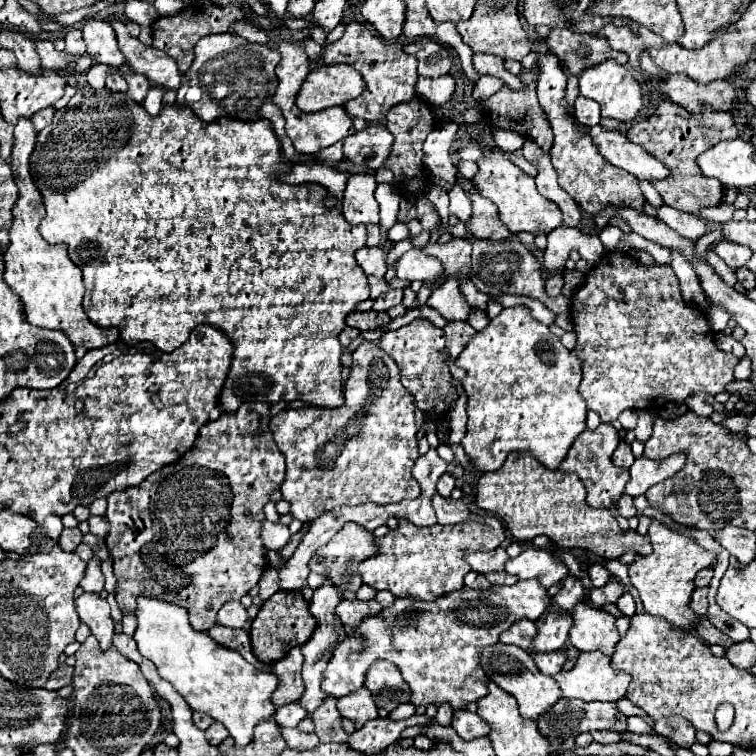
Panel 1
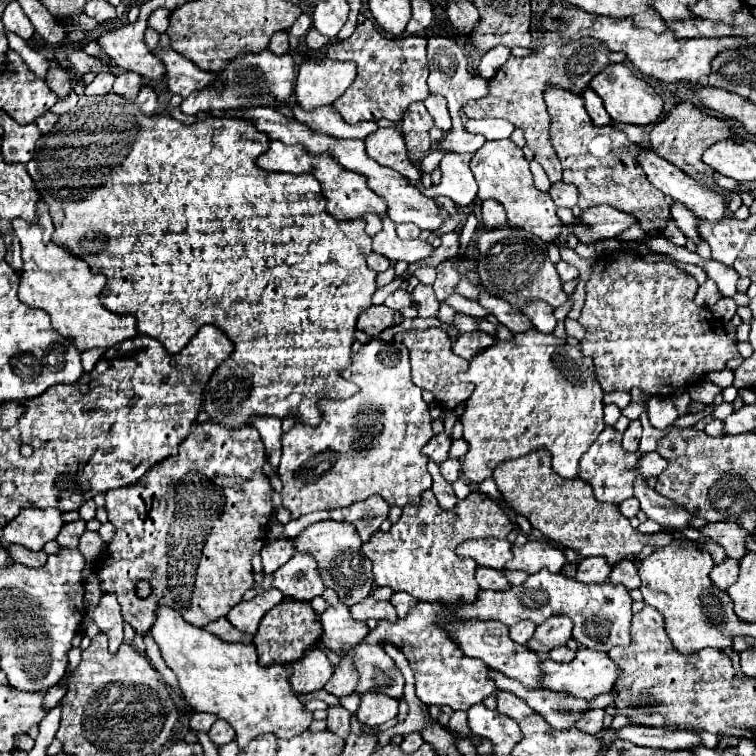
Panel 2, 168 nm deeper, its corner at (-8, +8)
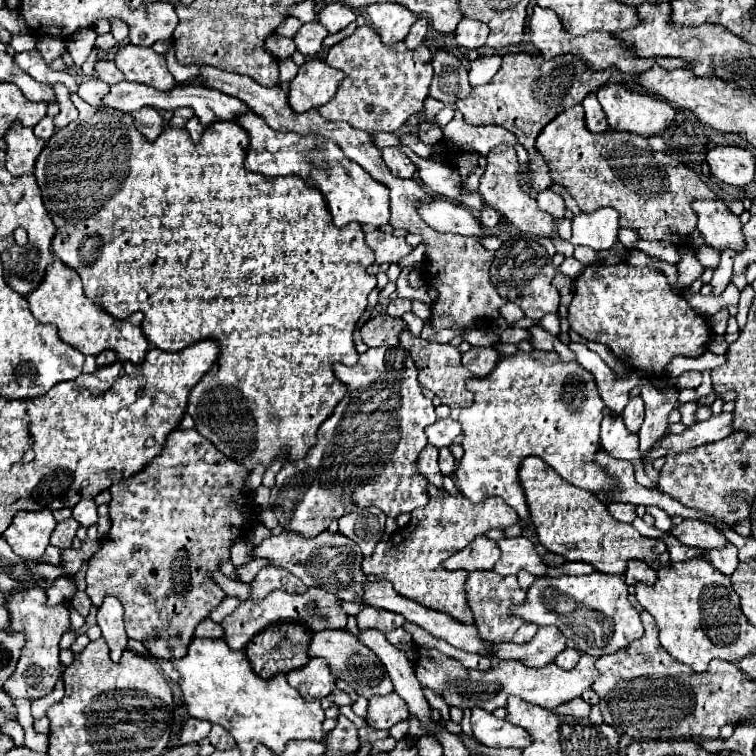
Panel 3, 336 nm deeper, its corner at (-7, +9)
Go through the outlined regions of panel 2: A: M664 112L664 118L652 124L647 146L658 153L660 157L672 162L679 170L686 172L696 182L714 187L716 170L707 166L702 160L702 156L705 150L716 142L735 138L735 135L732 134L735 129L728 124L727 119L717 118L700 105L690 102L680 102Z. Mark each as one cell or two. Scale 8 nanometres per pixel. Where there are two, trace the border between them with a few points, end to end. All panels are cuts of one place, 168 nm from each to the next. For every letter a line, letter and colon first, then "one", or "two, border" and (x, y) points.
A: one

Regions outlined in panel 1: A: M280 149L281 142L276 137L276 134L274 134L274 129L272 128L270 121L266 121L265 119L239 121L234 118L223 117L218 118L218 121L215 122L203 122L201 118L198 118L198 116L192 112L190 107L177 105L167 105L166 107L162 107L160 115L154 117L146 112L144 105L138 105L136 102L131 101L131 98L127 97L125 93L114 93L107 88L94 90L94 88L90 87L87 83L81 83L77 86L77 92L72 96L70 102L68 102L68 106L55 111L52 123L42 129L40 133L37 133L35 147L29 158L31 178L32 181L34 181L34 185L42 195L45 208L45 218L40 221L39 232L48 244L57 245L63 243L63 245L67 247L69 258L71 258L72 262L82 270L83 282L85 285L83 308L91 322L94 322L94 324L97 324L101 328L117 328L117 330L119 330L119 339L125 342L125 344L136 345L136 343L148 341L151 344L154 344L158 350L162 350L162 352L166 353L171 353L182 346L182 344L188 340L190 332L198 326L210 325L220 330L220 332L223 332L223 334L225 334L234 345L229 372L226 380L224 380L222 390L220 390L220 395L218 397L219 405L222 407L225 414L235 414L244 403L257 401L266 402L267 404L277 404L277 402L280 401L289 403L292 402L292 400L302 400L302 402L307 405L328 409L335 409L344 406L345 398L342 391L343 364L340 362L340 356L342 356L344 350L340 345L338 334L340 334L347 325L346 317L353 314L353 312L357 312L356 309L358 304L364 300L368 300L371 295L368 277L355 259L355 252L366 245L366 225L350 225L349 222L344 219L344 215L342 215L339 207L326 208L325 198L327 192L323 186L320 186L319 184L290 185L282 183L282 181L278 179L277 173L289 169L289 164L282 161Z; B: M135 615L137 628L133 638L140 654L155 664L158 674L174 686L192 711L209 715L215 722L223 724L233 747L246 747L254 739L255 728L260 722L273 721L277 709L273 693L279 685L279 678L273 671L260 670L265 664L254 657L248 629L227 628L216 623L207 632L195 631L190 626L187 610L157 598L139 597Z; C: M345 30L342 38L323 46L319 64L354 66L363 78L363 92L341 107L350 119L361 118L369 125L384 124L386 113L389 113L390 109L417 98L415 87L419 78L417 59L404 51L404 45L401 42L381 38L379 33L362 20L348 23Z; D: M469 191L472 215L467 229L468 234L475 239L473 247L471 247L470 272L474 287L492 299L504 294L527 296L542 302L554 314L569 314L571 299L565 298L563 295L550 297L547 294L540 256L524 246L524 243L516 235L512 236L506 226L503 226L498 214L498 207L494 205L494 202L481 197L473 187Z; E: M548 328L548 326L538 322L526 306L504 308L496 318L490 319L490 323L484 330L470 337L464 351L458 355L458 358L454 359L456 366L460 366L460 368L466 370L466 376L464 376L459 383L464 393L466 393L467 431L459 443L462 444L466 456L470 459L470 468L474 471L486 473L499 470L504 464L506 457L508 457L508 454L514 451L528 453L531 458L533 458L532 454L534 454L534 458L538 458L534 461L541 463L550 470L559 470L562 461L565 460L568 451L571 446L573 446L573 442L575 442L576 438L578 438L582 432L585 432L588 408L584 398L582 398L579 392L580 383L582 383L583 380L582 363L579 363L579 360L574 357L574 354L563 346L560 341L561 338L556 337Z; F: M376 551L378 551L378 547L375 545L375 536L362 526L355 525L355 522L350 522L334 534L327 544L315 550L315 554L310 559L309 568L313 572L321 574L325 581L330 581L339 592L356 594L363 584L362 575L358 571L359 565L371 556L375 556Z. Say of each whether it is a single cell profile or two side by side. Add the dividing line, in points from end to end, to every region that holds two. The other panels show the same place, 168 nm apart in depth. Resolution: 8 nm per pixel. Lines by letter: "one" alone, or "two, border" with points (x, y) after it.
A: one
B: two, border (206, 633), (219, 645), (234, 649), (259, 669)
C: one
D: two, border (511, 236), (497, 240), (475, 239)
E: one
F: one

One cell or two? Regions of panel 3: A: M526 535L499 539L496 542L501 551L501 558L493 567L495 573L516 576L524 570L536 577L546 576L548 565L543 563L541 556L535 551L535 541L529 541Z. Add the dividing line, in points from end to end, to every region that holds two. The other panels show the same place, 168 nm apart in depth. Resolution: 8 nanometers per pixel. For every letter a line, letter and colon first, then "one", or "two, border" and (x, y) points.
A: one

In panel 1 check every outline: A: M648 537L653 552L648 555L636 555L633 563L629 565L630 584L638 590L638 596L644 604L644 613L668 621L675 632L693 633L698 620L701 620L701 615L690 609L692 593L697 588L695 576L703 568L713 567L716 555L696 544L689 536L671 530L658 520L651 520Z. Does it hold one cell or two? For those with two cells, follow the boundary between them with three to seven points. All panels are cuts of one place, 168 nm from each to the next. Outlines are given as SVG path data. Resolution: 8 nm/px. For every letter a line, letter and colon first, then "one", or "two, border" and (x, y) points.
A: one

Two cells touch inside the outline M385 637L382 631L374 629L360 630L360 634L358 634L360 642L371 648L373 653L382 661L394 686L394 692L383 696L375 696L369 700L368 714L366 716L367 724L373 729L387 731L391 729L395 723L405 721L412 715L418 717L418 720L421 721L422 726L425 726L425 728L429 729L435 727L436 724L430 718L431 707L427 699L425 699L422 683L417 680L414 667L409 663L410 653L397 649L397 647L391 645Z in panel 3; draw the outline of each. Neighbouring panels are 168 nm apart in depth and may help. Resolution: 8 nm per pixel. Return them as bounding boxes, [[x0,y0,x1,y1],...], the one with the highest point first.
[[358,629,436,728],[366,692,411,729]]

